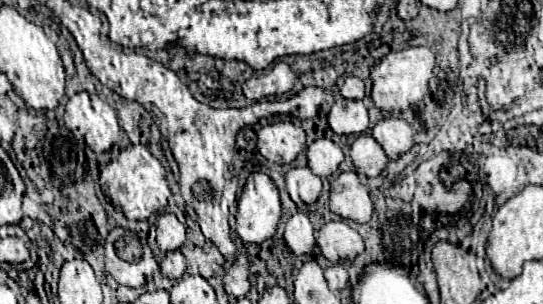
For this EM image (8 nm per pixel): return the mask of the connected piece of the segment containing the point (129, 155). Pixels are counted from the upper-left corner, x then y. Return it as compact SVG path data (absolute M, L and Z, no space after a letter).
M127 146L121 150L117 158L113 158L100 171L99 183L105 196L109 196L111 204L121 208L127 220L147 220L159 210L163 210L171 198L171 190L167 186L165 168L161 162L147 150L147 146Z

